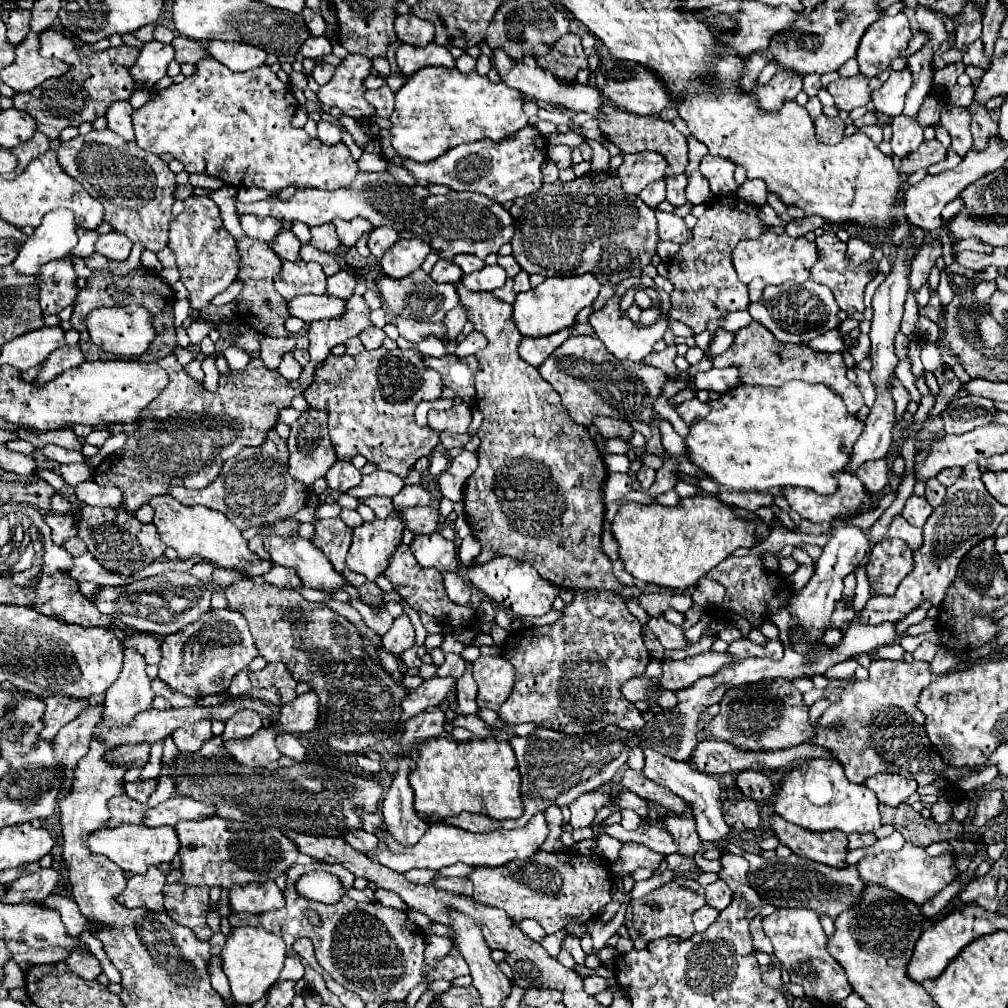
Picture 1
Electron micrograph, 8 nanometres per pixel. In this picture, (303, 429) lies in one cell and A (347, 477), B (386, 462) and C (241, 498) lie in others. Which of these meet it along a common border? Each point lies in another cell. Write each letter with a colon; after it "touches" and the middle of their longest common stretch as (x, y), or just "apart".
A: touches (330, 467)
B: touches (327, 428)
C: touches (289, 470)

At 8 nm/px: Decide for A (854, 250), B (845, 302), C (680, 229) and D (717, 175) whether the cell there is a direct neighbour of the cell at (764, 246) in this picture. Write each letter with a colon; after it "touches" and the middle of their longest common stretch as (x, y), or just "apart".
A: apart
B: touches (816, 259)
C: apart
D: apart

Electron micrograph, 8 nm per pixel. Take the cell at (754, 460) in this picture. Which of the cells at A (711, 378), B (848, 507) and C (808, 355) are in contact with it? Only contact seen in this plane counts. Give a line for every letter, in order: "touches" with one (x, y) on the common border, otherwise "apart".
A: touches (732, 389)
B: touches (816, 491)
C: touches (808, 382)

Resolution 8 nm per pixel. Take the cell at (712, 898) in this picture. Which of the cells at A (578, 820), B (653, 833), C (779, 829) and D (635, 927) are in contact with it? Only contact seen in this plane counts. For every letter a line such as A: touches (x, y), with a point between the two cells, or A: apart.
A: apart
B: apart
C: apart
D: touches (705, 896)

